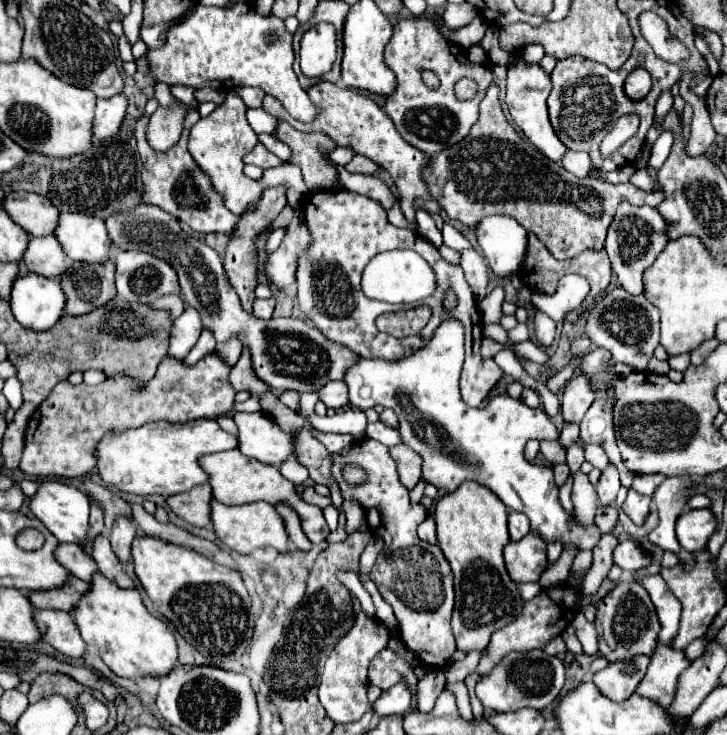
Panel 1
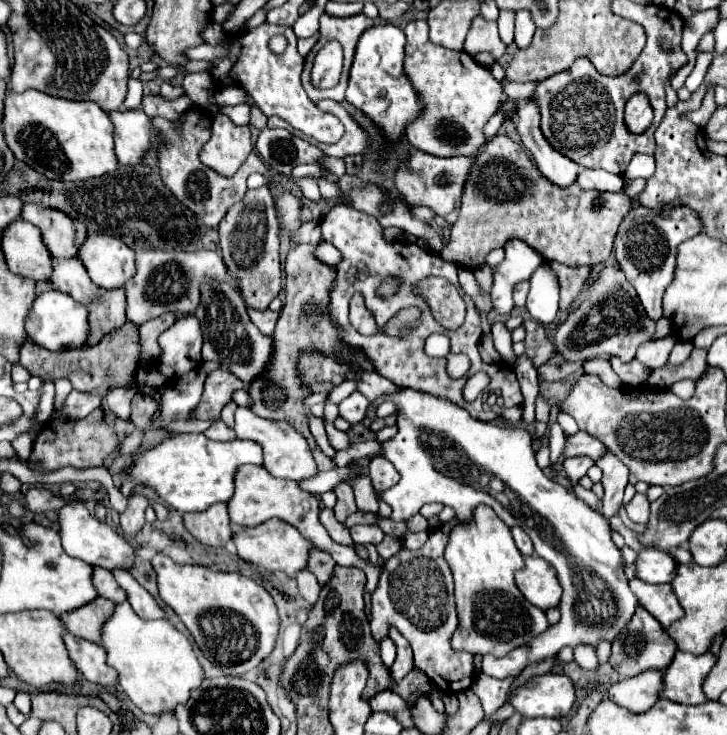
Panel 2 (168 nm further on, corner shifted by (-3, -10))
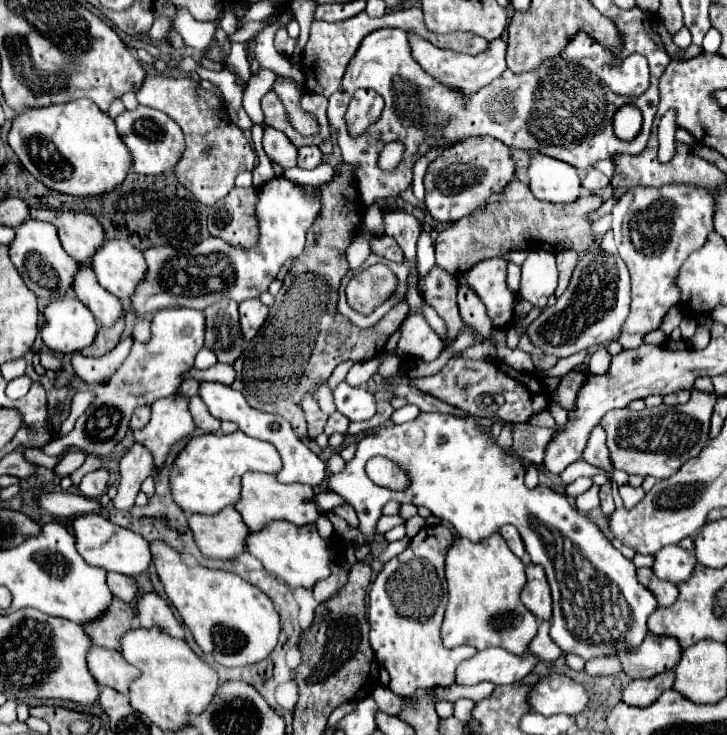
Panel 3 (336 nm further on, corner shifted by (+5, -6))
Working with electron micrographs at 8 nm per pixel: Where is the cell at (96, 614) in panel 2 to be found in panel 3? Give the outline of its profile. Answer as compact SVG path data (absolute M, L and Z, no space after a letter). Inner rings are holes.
M113 599L109 609L91 623L85 623L83 629L87 637L93 641L93 645L119 651L119 635L131 629L133 623L135 623L135 611L131 609L131 605L121 603L121 599Z

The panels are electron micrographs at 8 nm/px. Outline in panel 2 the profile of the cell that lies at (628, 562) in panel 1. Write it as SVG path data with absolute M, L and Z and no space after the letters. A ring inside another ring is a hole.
M643 549L637 557L637 577L645 583L671 583L677 561L669 551Z

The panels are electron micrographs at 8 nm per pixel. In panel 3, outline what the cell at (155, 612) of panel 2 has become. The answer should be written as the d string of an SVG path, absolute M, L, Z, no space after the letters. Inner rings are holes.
M139 593L137 597L137 619L143 627L159 625L171 637L183 637L183 627L175 619L171 607L155 593Z

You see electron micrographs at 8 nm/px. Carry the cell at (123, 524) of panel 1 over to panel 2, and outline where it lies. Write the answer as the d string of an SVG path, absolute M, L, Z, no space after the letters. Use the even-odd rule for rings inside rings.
M131 495L129 497L129 505L127 509L121 513L121 529L127 535L135 535L143 523L145 523L145 509L147 509L149 501L145 495Z

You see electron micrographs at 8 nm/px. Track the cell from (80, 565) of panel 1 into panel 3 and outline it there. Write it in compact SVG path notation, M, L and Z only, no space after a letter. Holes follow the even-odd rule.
M107 573L107 585L111 589L111 593L125 601L125 603L131 603L135 601L135 595L137 595L137 585L131 577L127 575L119 575L119 573Z

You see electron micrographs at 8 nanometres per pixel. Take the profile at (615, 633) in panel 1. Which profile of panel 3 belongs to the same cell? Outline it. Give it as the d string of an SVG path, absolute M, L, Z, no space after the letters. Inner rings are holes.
M647 631L639 647L619 651L617 659L621 661L625 675L629 675L631 679L641 679L669 671L671 667L675 667L675 663L679 663L679 655L681 647L675 637L655 635Z

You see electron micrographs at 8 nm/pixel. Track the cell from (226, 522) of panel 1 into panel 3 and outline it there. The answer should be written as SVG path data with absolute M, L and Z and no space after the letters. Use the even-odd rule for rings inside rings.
M271 521L259 533L249 533L247 551L255 555L269 573L281 577L293 589L295 587L311 589L319 579L325 579L329 575L329 563L337 559L333 541L321 539L315 525L295 527L293 523L287 521Z

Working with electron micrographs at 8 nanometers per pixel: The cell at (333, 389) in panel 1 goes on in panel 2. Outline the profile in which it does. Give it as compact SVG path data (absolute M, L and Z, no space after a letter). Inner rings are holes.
M359 391L351 393L347 399L343 399L339 403L339 415L343 419L347 419L351 425L361 423L367 417L367 411L369 411L369 401Z

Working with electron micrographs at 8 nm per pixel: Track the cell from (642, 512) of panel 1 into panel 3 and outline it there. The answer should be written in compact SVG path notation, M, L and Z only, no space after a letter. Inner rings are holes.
M623 485L623 487L619 487L619 493L621 493L623 505L625 505L627 509L635 507L635 505L643 499L643 495L645 495L641 487L639 487L639 489L635 489L635 487L631 487L631 485Z

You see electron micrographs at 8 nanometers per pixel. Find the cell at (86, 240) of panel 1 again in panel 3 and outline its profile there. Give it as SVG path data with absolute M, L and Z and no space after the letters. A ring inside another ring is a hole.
M105 241L91 257L91 267L103 289L119 299L129 299L143 279L145 259L129 241Z

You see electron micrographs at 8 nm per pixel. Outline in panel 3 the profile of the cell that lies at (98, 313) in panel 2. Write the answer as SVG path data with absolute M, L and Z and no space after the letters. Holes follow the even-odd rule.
M119 317L113 327L101 325L99 331L97 331L95 341L93 341L87 349L83 349L81 353L83 353L85 357L105 355L107 351L111 351L111 349L117 345L117 341L119 341L119 337L121 337L121 333L123 333L123 327L125 327L125 325L123 325L123 317Z

